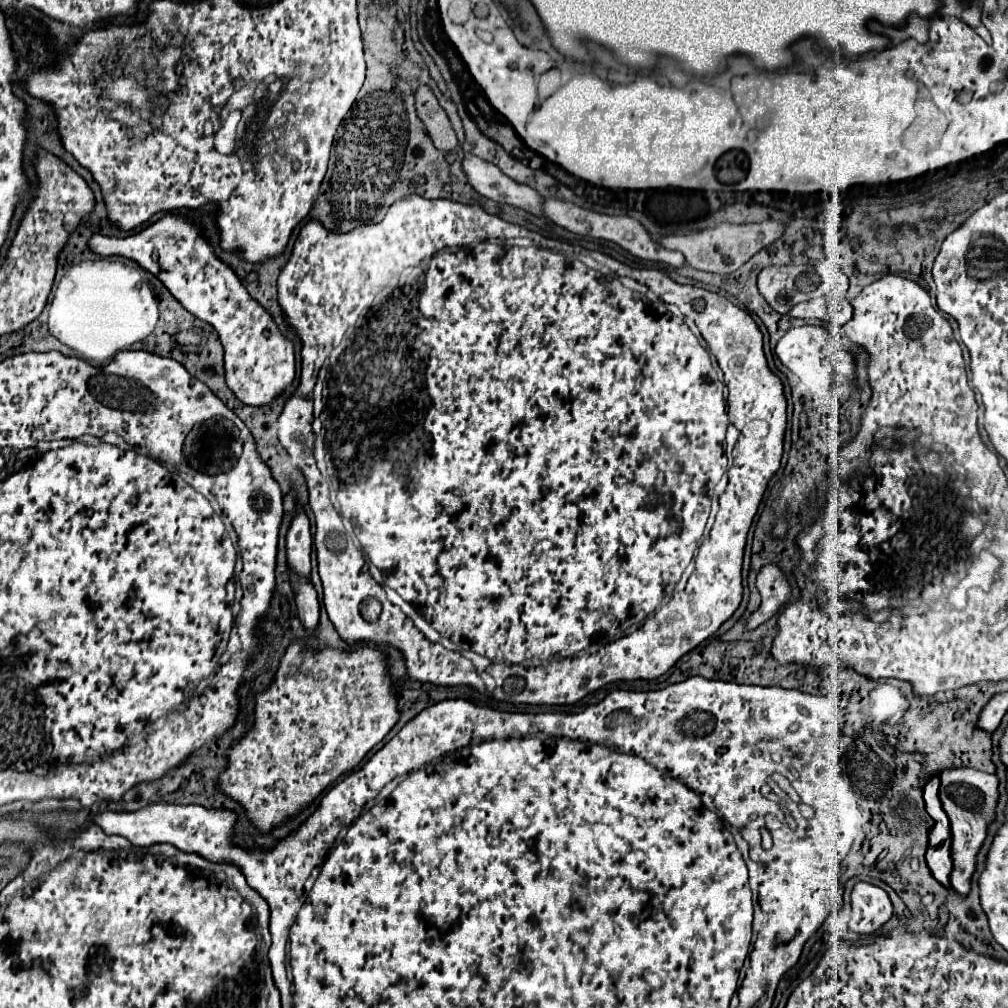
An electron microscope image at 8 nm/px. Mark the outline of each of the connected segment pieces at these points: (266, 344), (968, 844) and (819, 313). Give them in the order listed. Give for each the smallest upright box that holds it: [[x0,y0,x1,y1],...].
[[90,213,294,405],[940,767,1000,895],[788,297,826,319]]

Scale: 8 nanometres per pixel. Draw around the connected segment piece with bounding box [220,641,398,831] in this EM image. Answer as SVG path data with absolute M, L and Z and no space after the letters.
M294 641L280 661L274 685L256 697L256 725L242 737L240 743L228 749L230 763L220 775L220 789L246 807L254 825L268 831L312 803L316 795L340 775L358 767L366 753L386 737L396 721L396 697L390 693L384 657L378 651L358 649L344 653L324 649L312 653Z

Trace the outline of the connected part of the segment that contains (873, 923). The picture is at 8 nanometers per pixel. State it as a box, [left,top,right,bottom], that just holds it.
[850,881,894,933]

